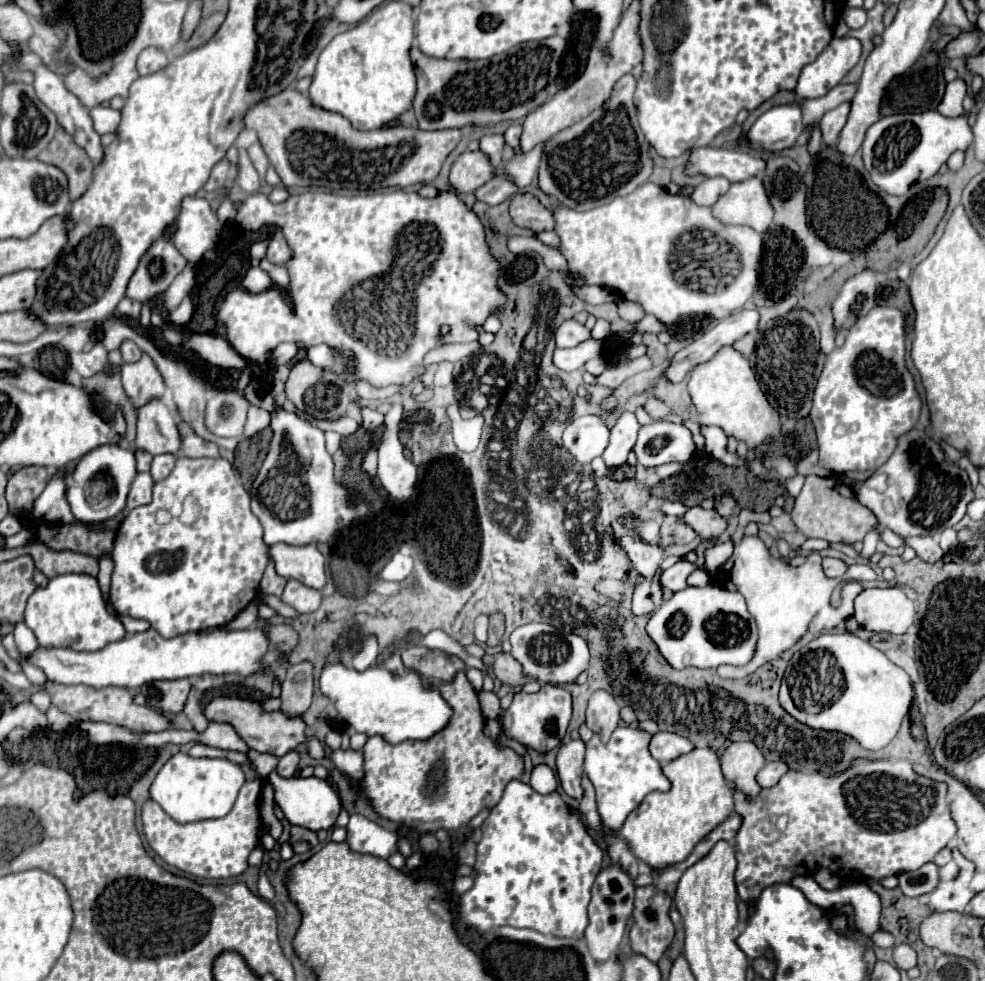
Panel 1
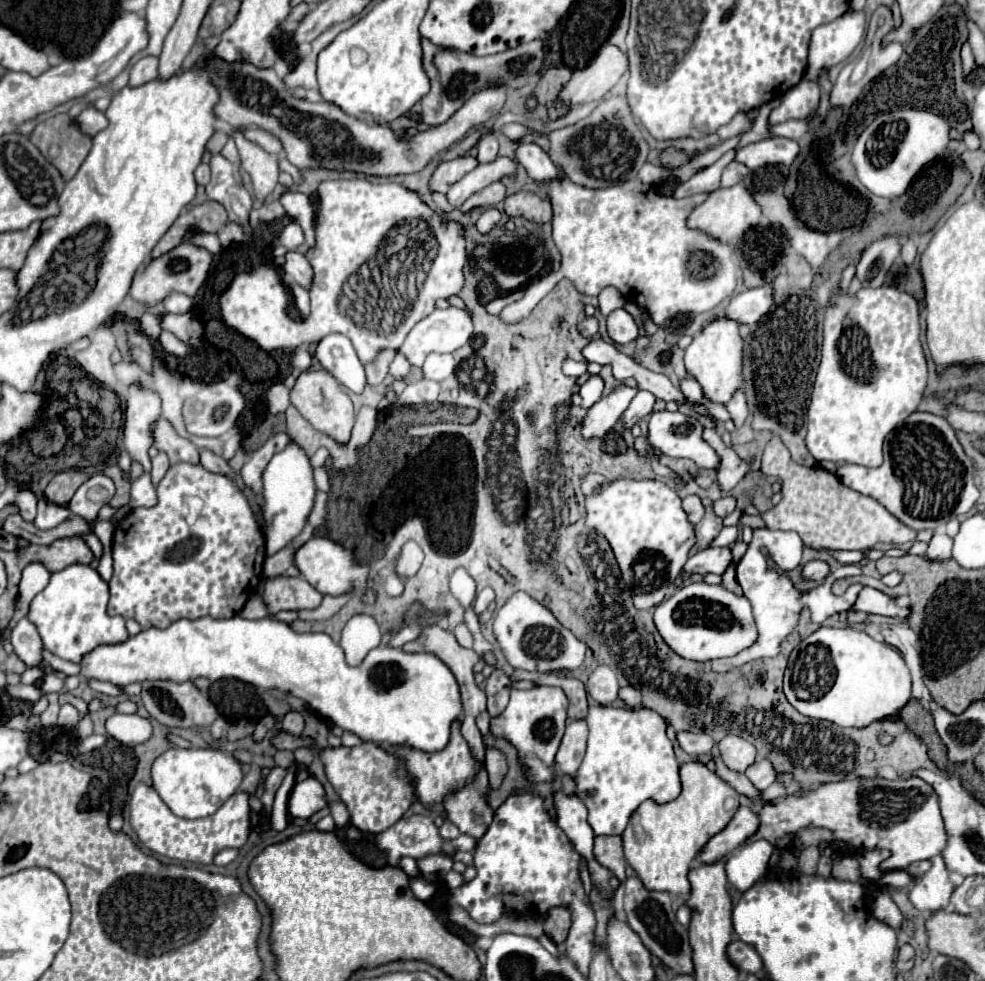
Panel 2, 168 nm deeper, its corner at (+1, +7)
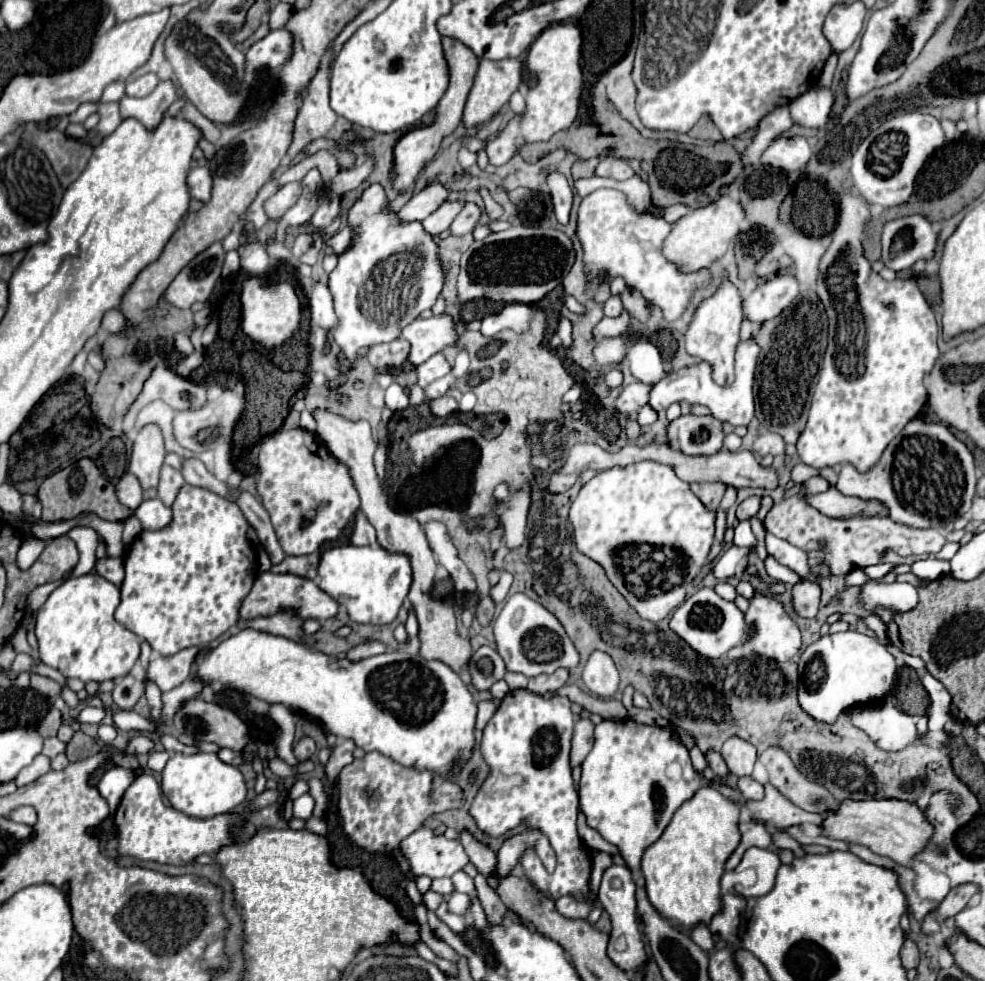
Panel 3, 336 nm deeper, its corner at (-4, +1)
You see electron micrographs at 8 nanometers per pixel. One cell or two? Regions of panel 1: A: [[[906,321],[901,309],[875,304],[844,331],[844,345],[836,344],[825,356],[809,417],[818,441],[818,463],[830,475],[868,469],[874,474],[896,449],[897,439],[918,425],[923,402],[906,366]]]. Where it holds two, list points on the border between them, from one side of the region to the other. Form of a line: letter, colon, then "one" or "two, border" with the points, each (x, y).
A: one

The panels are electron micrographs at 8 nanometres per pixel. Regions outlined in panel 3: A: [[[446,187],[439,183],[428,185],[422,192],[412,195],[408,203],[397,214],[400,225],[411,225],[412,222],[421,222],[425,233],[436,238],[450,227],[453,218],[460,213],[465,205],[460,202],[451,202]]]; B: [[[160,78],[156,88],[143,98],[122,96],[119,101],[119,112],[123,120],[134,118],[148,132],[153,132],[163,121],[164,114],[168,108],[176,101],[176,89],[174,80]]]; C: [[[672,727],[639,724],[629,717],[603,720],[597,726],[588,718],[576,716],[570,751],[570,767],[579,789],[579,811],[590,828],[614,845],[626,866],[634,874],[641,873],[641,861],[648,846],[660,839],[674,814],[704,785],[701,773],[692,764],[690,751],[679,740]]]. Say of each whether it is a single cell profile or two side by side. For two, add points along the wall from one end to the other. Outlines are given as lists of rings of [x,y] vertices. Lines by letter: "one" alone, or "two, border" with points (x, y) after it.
A: two, border (449, 199), (445, 200), (421, 222)
B: one
C: two, border (595, 726), (592, 734), (592, 746), (580, 764), (578, 785)

